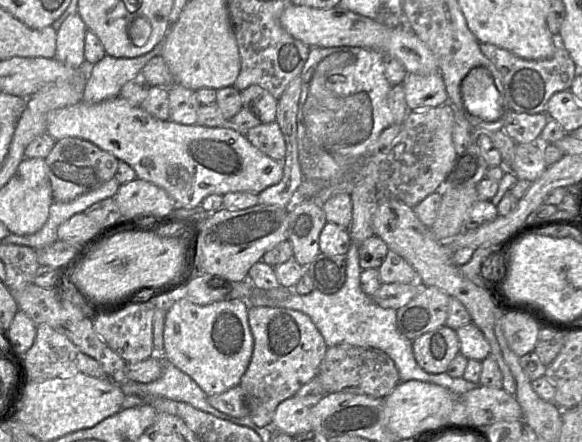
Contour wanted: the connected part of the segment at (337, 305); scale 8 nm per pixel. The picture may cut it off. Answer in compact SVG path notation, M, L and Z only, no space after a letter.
M351 242L350 248L346 253L346 280L343 284L342 288L334 294L323 294L322 292L313 289L307 295L298 295L296 293L292 293L288 298L284 300L277 300L269 298L266 294L260 292L258 294L254 294L253 297L247 299L248 308L250 306L259 306L259 307L280 307L287 308L295 311L300 311L306 314L311 321L314 323L316 328L321 333L324 342L327 347L333 347L341 344L348 344L352 346L362 347L362 348L373 348L380 349L384 351L386 354L390 356L390 358L394 361L398 373L399 373L399 382L407 382L410 380L419 380L423 382L429 382L433 384L440 385L449 389L454 395L457 397L462 397L467 392L477 388L480 385L479 383L473 383L461 378L453 378L449 376L446 372L440 374L431 374L426 372L424 369L420 367L417 363L412 347L412 341L404 336L397 327L396 314L397 310L393 308L383 308L376 304L371 297L366 295L360 286L360 275L362 269L359 265L359 245Z

